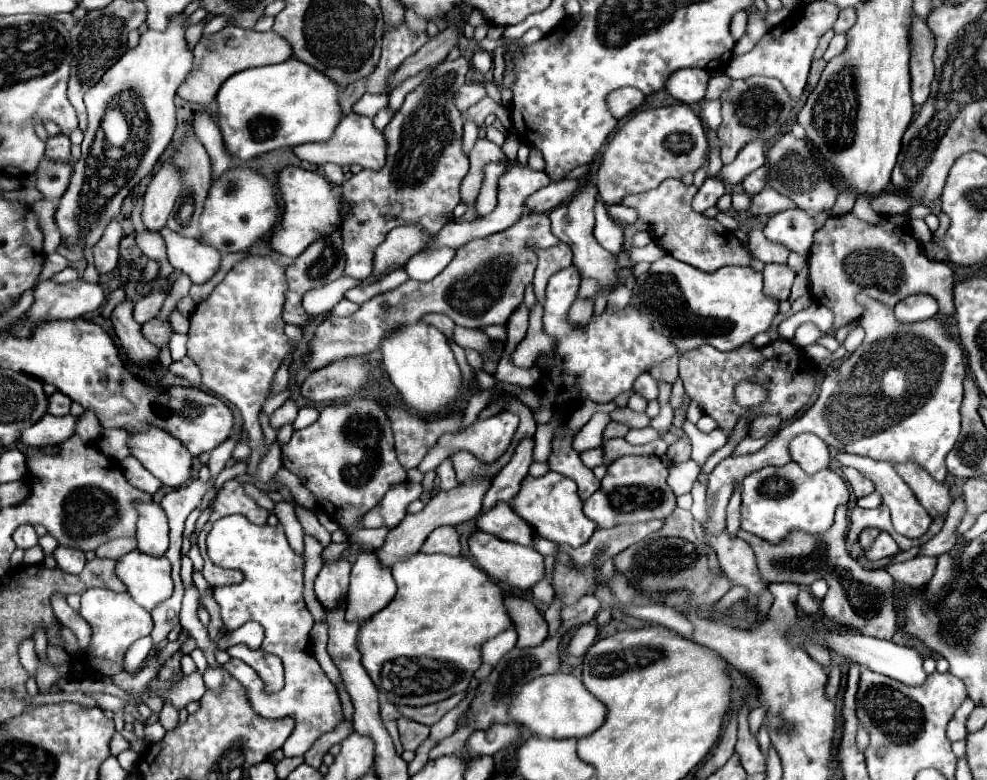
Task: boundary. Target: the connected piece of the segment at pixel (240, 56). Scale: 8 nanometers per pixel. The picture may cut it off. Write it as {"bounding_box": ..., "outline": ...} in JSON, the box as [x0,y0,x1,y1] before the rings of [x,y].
{"bounding_box":[177,27,293,105],"outline":[[[225,27],[219,33],[203,37],[195,49],[193,49],[193,67],[191,73],[187,75],[185,83],[179,87],[177,95],[183,97],[185,101],[197,103],[197,105],[211,105],[215,101],[215,95],[219,87],[223,85],[225,79],[231,75],[251,69],[251,67],[261,67],[261,65],[273,65],[273,63],[283,63],[287,57],[293,55],[291,45],[275,31],[253,31],[253,29],[241,29],[241,27]]]}

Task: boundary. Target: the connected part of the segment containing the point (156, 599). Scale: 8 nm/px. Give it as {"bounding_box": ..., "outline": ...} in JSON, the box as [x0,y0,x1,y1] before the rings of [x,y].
{"bounding_box":[117,551,173,613],"outline":[[[131,551],[127,555],[123,555],[117,561],[117,575],[119,579],[127,585],[127,591],[131,593],[133,601],[139,603],[141,607],[145,607],[149,613],[159,607],[159,603],[163,603],[165,599],[171,597],[173,593],[173,579],[171,579],[171,563],[165,557],[151,557],[145,555],[141,551]]]}

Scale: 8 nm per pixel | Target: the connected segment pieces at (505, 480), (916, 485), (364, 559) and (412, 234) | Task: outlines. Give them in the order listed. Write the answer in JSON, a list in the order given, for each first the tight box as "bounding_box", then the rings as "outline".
[{"bounding_box":[481,437,533,513],"outline":[[[527,437],[519,443],[513,459],[509,461],[507,467],[501,469],[501,473],[493,479],[487,495],[483,497],[483,509],[481,513],[487,513],[489,509],[493,509],[499,501],[505,501],[509,503],[511,497],[515,497],[519,493],[519,487],[521,487],[521,481],[525,479],[527,471],[529,471],[529,465],[533,463],[531,459],[531,453],[533,453],[533,439]]]},{"bounding_box":[895,463,951,519],"outline":[[[899,463],[895,465],[895,469],[905,479],[905,483],[913,489],[915,497],[933,519],[947,517],[951,505],[951,495],[947,485],[941,485],[935,479],[931,479],[931,475],[927,475],[927,471],[923,471],[915,463]]]},{"bounding_box":[347,551,395,623],"outline":[[[375,551],[359,553],[347,593],[347,619],[363,623],[373,613],[381,611],[395,595],[395,581],[391,569],[379,563]]]},{"bounding_box":[373,225,431,273],"outline":[[[419,225],[395,227],[375,251],[373,273],[391,271],[395,265],[403,267],[415,253],[419,253],[423,243],[427,243],[429,239],[431,235],[427,235]]]}]

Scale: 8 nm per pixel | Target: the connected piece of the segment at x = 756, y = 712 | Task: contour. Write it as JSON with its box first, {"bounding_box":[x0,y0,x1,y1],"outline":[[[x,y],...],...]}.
{"bounding_box":[749,707,767,735],"outline":[[[759,707],[759,709],[753,709],[753,711],[751,711],[751,715],[749,715],[749,723],[751,723],[751,731],[753,731],[753,735],[755,735],[757,729],[763,725],[763,721],[765,721],[765,713],[767,713],[765,707]]]}

